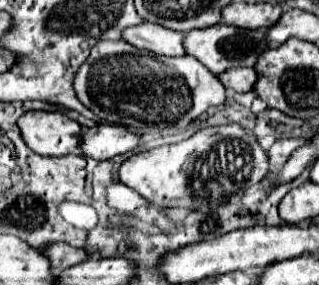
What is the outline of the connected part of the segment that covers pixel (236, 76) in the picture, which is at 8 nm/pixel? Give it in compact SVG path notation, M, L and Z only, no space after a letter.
M232 68L218 74L218 78L228 92L252 92L258 74L254 72L254 68Z

